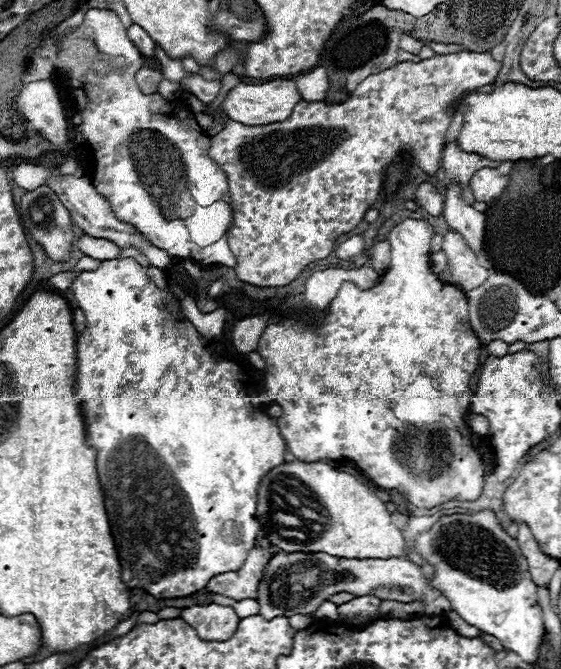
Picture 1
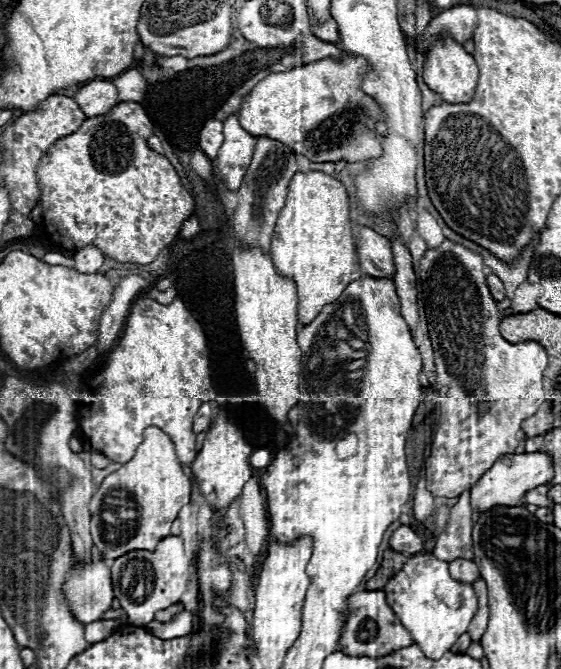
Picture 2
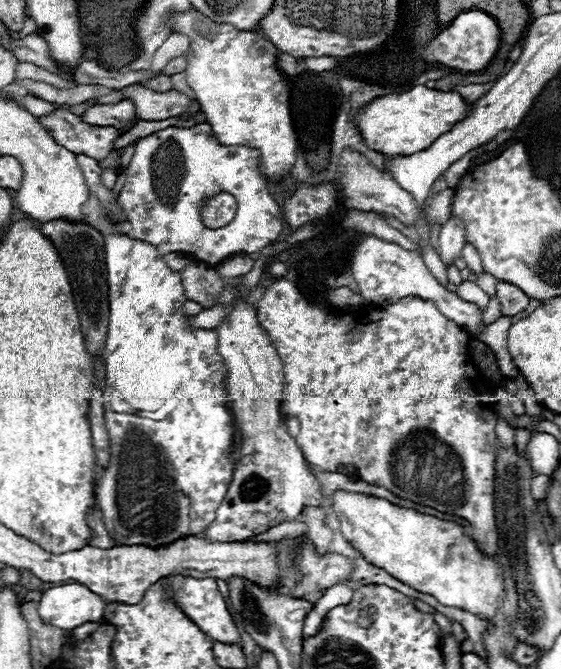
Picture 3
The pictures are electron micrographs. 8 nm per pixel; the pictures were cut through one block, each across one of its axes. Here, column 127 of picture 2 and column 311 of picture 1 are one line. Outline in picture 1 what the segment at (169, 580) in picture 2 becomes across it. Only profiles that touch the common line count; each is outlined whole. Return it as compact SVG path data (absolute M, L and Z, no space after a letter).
M278 552L266 566L266 574L258 588L260 616L272 620L276 616L312 614L328 596L336 592L350 592L354 596L376 594L382 600L414 602L422 600L428 604L428 614L440 616L450 612L448 598L432 588L432 580L424 578L420 566L406 558L336 558L330 554L304 554L304 552Z

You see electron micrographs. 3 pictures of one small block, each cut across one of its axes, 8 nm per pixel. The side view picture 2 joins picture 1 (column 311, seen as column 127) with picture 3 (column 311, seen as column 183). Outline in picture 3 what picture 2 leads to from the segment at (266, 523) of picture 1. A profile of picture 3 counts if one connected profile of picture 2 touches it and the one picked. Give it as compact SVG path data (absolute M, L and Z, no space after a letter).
M240 300L232 314L216 328L218 352L228 366L226 396L236 418L240 434L240 460L222 504L216 510L216 520L206 530L204 538L220 542L242 542L264 534L272 526L294 520L302 508L318 506L322 488L308 468L304 454L290 436L280 412L282 398L282 362L260 328L256 310L246 300Z

